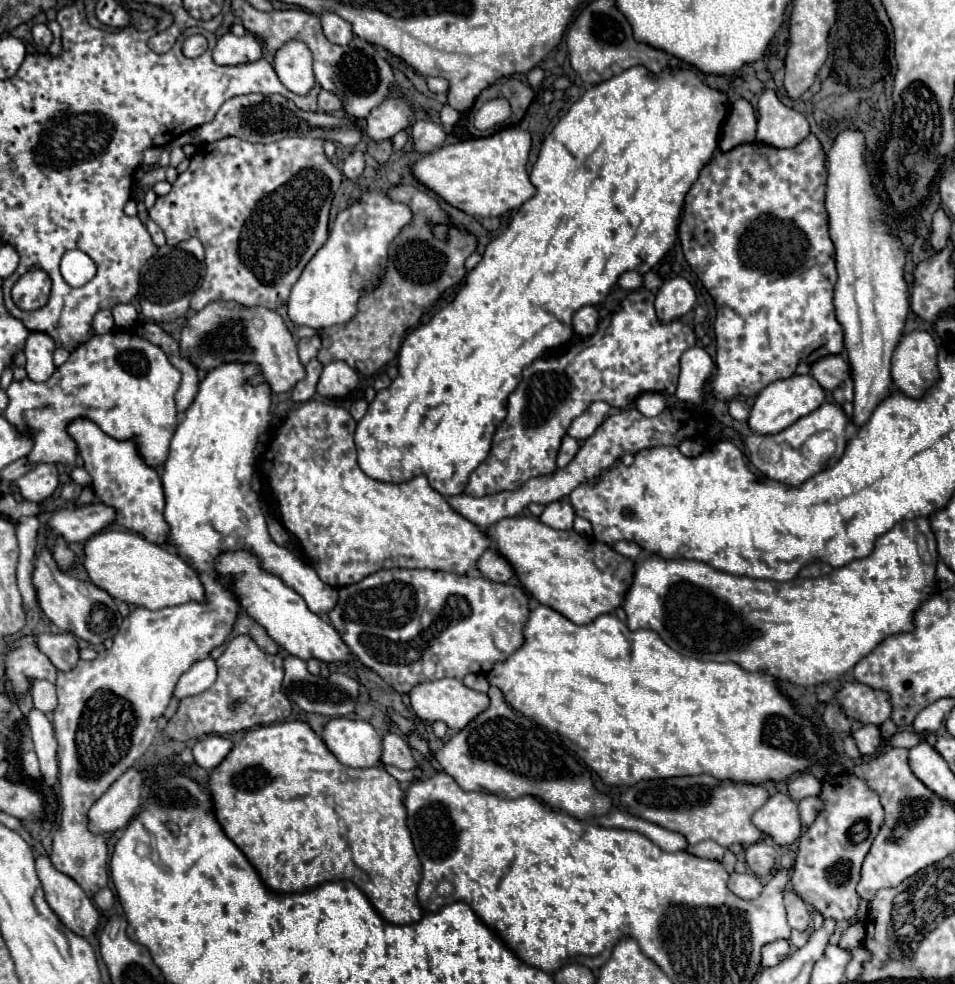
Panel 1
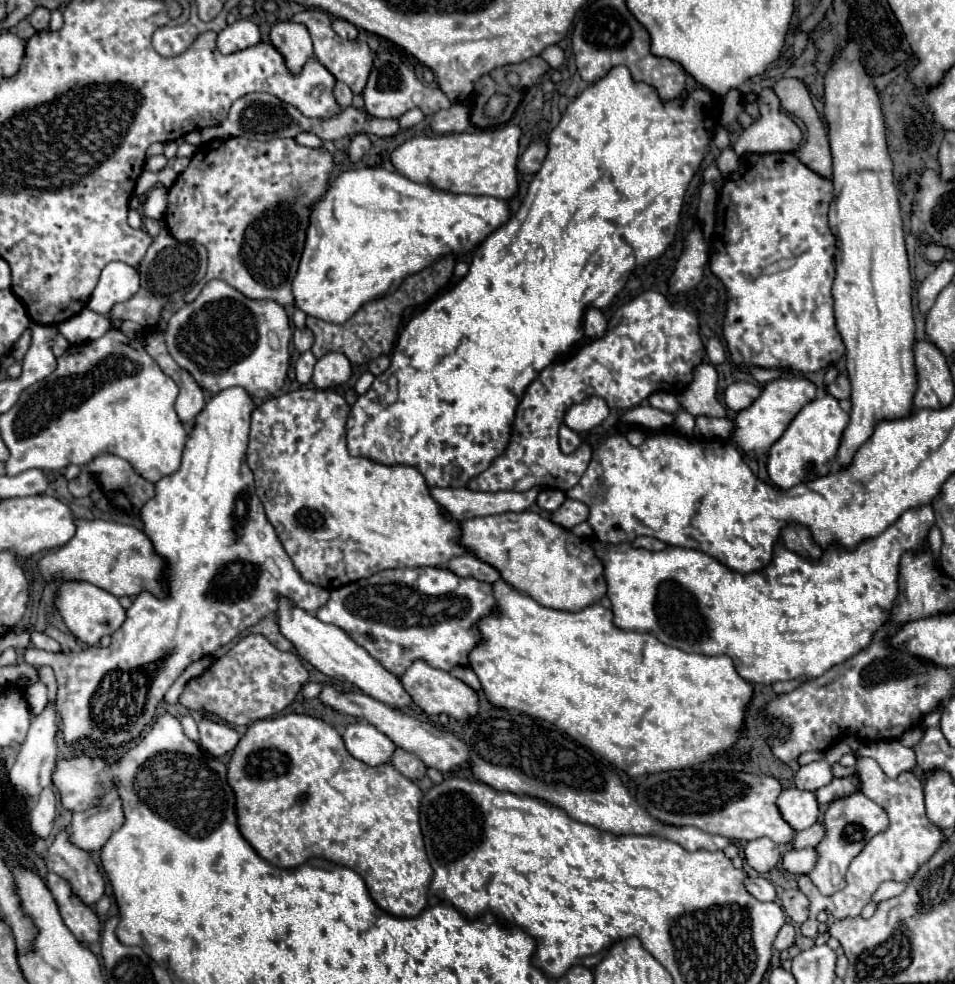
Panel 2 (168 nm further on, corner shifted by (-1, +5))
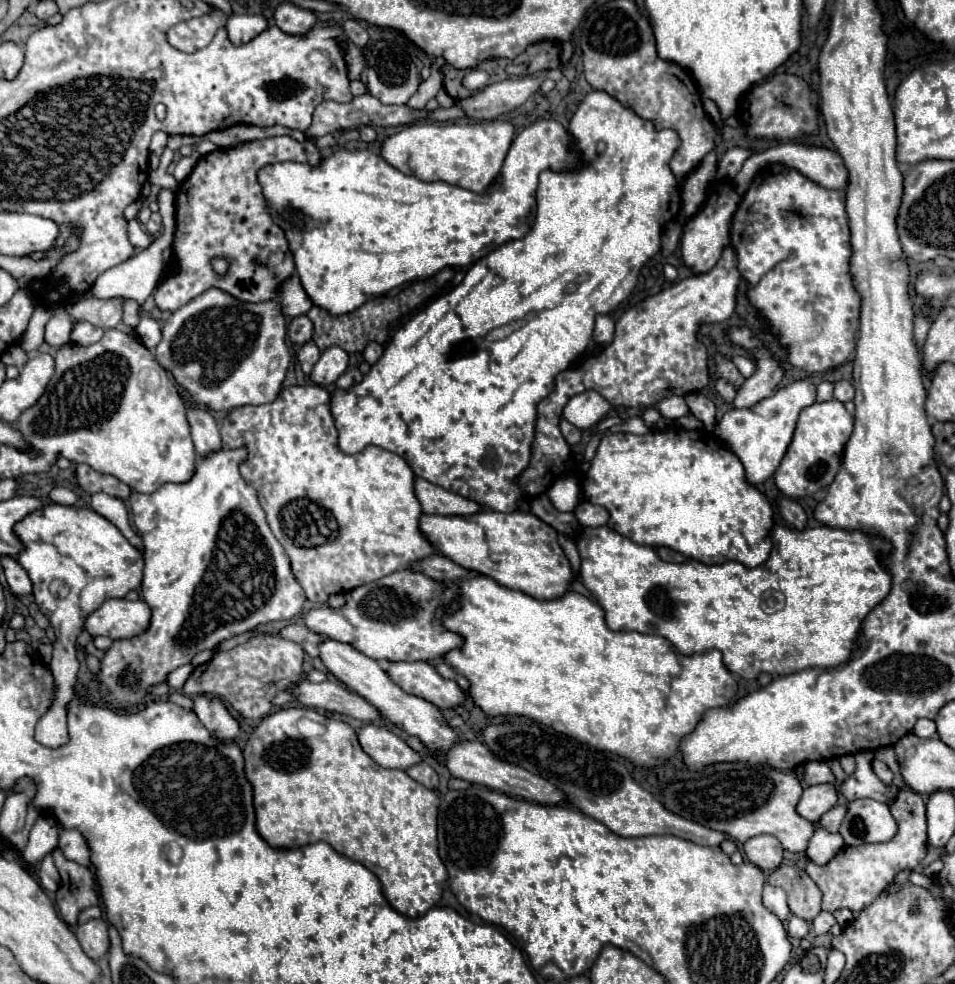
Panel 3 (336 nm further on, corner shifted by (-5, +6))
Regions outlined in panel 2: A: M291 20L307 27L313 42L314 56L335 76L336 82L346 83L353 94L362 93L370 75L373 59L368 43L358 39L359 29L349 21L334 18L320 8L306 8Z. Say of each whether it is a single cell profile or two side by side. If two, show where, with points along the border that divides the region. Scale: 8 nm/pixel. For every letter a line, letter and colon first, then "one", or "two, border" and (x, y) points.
A: two, border (333, 17), (331, 25), (339, 36), (357, 39)

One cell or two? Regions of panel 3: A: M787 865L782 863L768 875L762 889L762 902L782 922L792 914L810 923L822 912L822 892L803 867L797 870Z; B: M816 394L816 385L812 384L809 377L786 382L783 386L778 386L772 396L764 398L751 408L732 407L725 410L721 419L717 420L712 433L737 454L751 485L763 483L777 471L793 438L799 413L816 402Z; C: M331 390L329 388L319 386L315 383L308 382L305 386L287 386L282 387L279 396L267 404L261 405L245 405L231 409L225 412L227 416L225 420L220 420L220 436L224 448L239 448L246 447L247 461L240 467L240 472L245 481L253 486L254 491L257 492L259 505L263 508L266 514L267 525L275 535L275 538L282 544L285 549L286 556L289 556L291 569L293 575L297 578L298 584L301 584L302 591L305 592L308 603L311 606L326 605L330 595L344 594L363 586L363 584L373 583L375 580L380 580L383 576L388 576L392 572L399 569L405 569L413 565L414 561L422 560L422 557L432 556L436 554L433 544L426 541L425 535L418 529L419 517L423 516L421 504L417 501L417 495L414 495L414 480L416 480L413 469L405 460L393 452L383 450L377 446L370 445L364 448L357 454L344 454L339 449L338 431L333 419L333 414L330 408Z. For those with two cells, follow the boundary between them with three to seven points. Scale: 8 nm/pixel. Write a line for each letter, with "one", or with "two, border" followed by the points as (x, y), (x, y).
A: two, border (768, 881), (773, 885), (780, 886), (784, 890), (791, 913)
B: one
C: one

